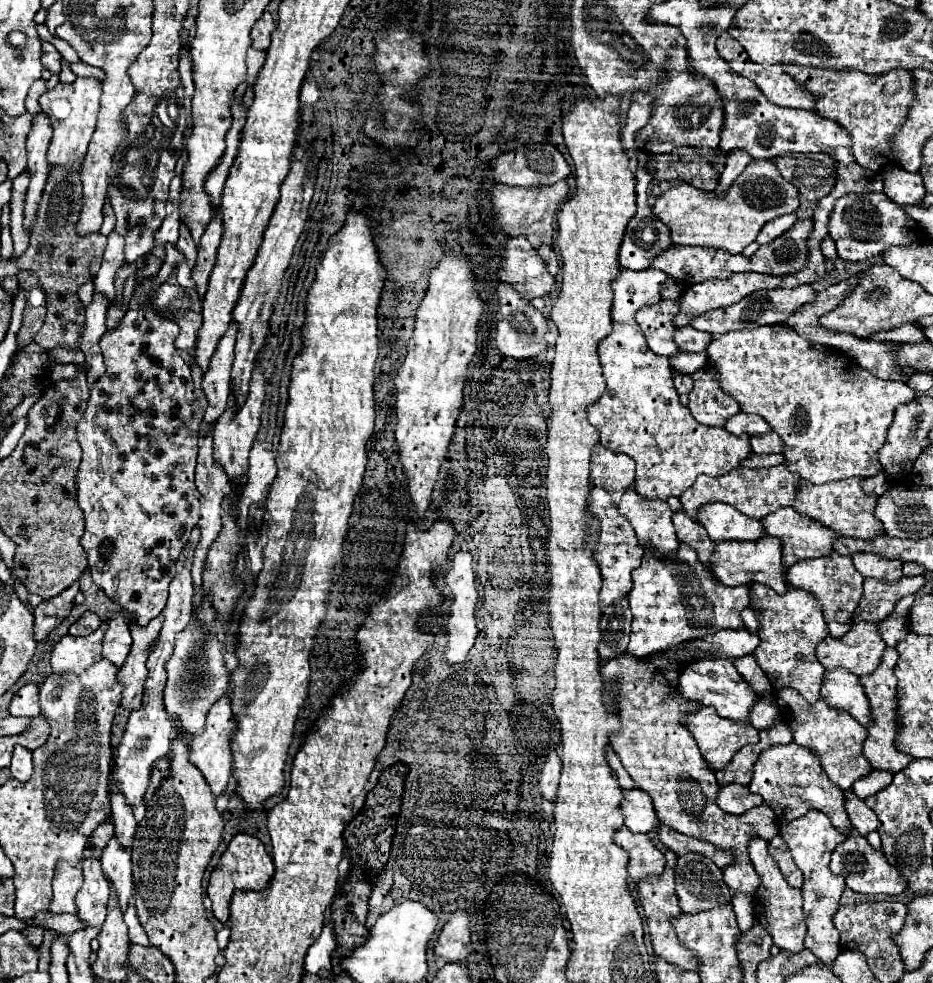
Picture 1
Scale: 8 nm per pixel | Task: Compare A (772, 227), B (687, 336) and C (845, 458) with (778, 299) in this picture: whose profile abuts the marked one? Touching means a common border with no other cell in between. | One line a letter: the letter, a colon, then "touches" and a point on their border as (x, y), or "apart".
A: apart
B: touches (701, 330)
C: touches (748, 329)

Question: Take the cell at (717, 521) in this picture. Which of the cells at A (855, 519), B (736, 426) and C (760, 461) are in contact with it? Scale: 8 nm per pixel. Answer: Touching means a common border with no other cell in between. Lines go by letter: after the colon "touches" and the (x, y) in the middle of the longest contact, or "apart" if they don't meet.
A: touches (729, 506)
B: apart
C: apart

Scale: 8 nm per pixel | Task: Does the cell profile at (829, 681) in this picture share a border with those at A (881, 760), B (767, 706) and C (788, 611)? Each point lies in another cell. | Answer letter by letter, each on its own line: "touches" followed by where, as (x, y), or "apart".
A: touches (867, 702)
B: apart
C: touches (821, 683)

